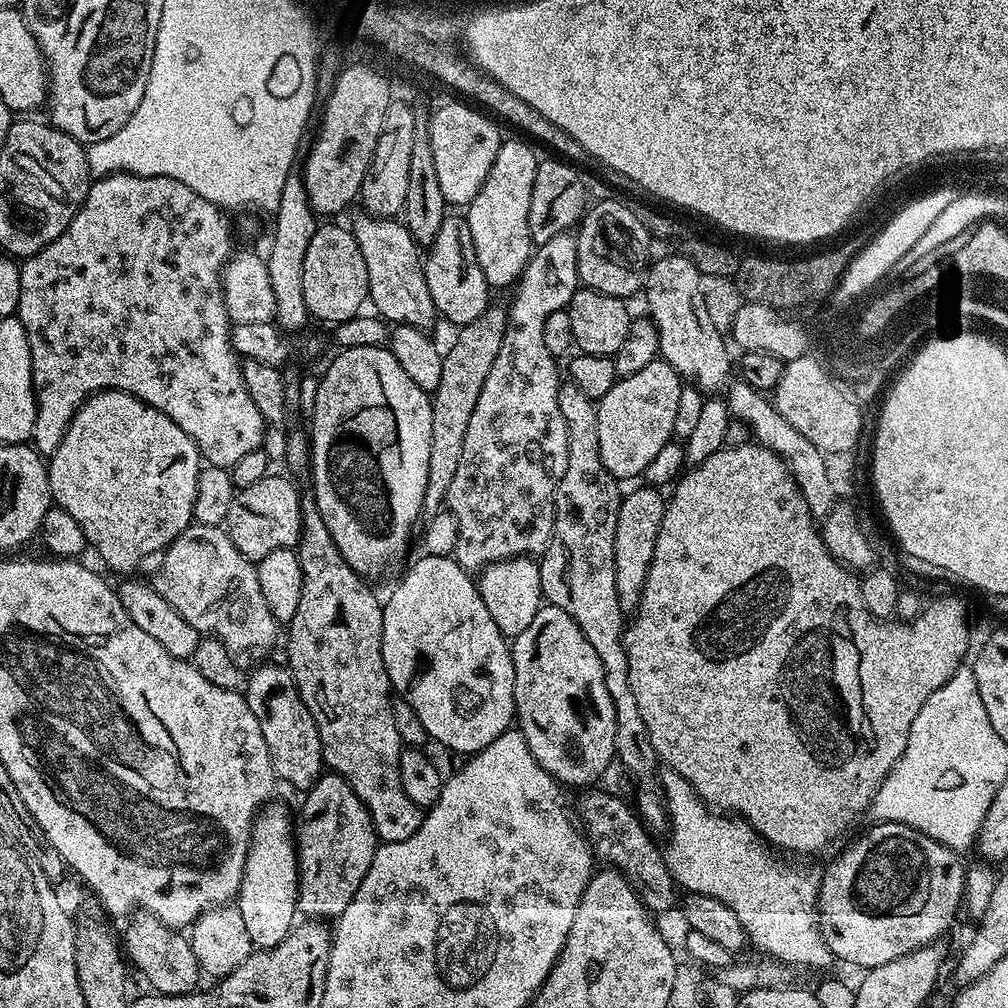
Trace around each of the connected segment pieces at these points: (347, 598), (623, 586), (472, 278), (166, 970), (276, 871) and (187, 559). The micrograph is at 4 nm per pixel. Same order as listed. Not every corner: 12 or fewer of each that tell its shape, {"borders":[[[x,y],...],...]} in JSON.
{"borders":[[[301,495],[302,598],[286,664],[377,837],[426,812],[402,790],[384,605]],[[639,486],[614,526],[618,606],[635,613],[666,496]],[[463,215],[444,217],[423,262],[443,319],[472,324],[490,306]],[[145,911],[122,944],[159,995],[191,993],[202,973],[185,933]],[[265,804],[252,822],[234,901],[253,949],[298,920],[294,816]],[[188,525],[150,577],[194,630],[264,652],[281,625],[223,527]]]}

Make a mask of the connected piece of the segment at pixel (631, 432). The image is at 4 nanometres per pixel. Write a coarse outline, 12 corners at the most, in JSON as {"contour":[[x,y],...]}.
{"contour":[[663,358],[596,406],[598,454],[621,482],[673,439],[682,377]]}

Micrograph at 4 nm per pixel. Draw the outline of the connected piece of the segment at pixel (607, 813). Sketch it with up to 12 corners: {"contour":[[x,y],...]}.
{"contour":[[588,790],[578,820],[653,914],[677,907],[661,845],[620,796]]}

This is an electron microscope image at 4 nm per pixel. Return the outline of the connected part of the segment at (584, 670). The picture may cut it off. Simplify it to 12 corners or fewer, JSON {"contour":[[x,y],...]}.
{"contour":[[578,622],[511,641],[514,720],[561,785],[614,764],[614,702]]}

